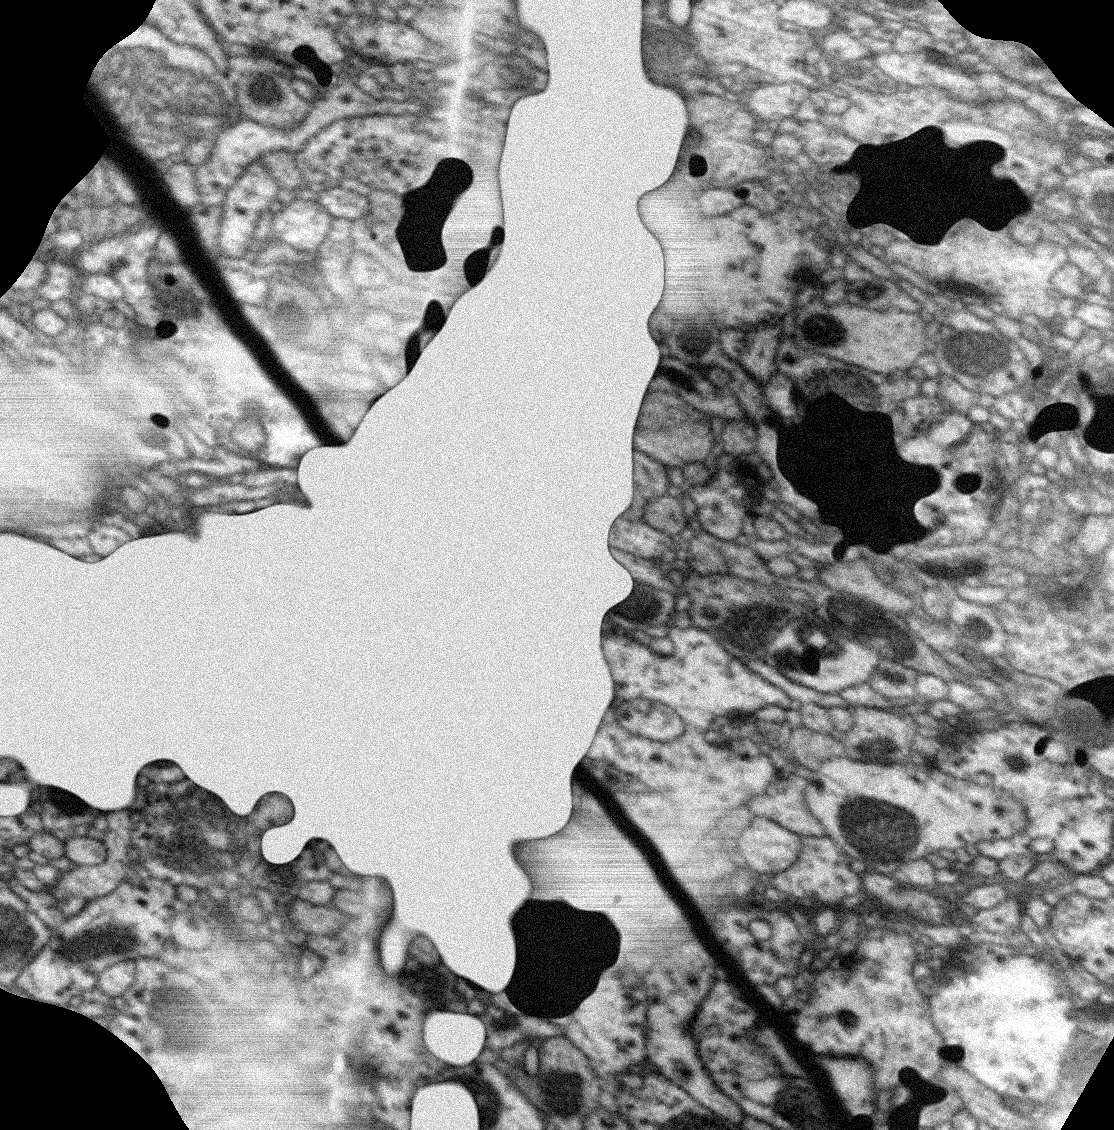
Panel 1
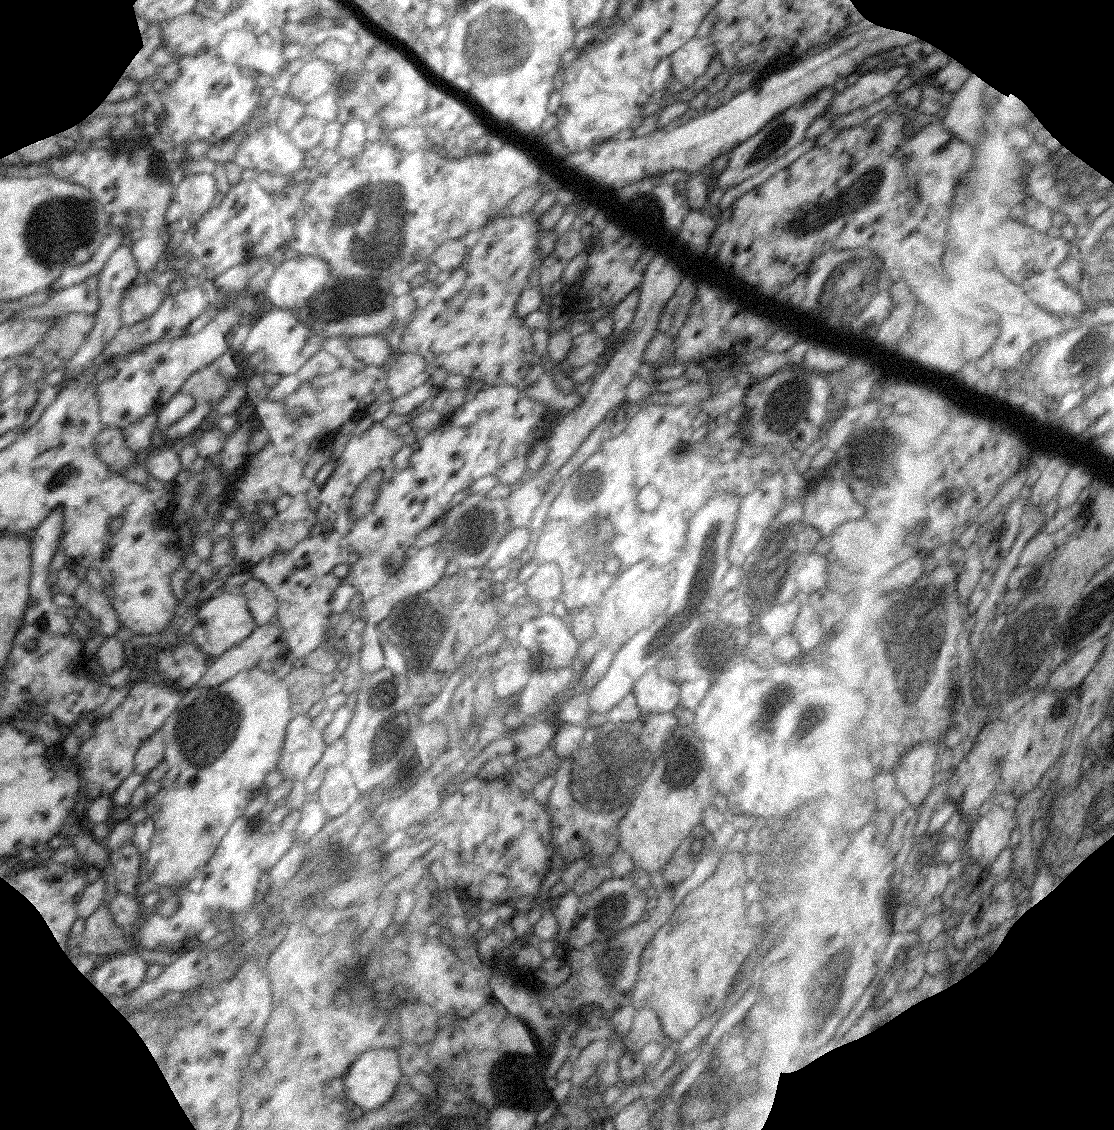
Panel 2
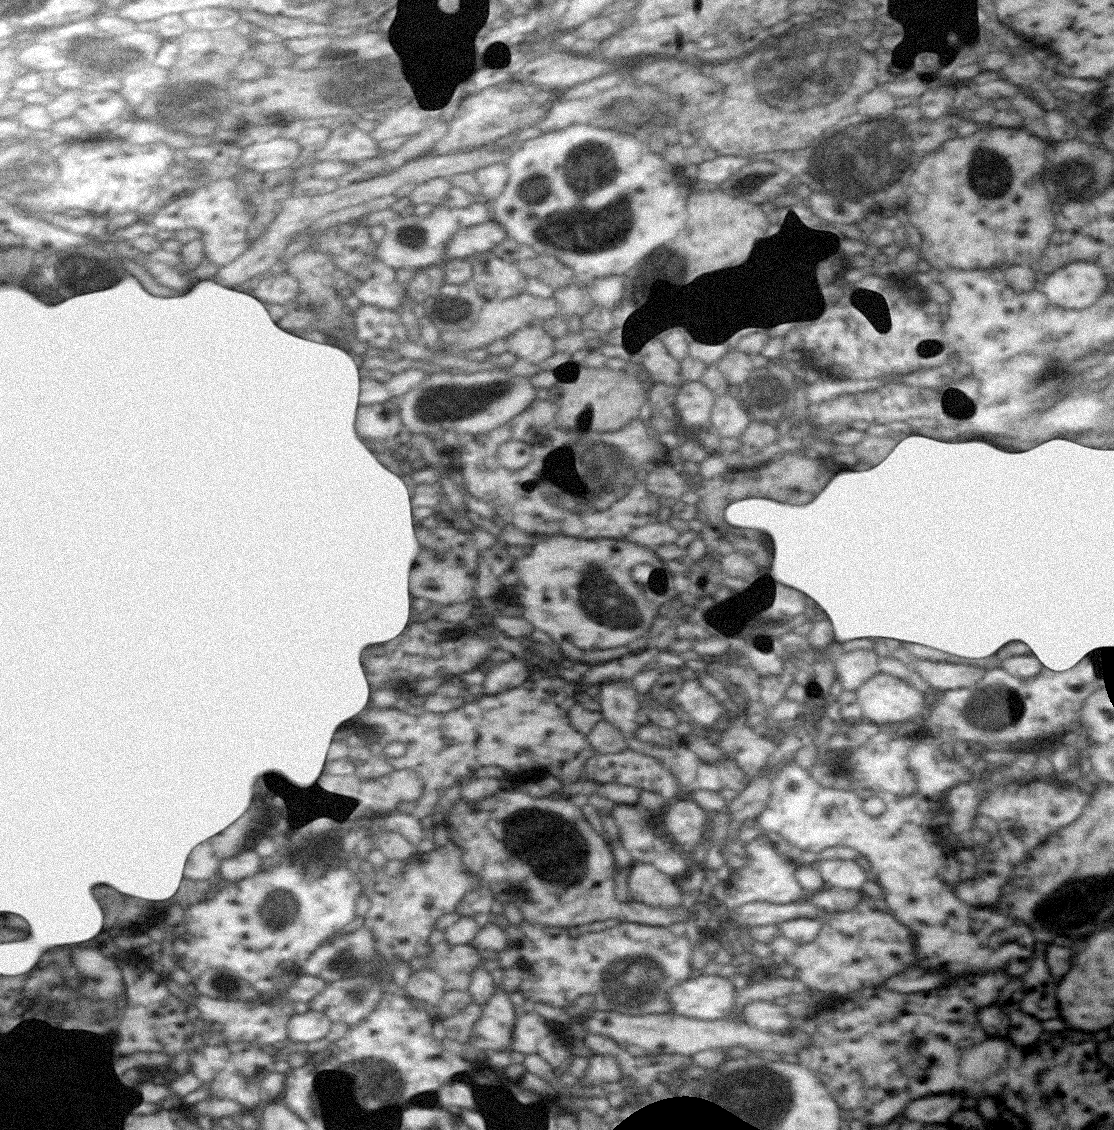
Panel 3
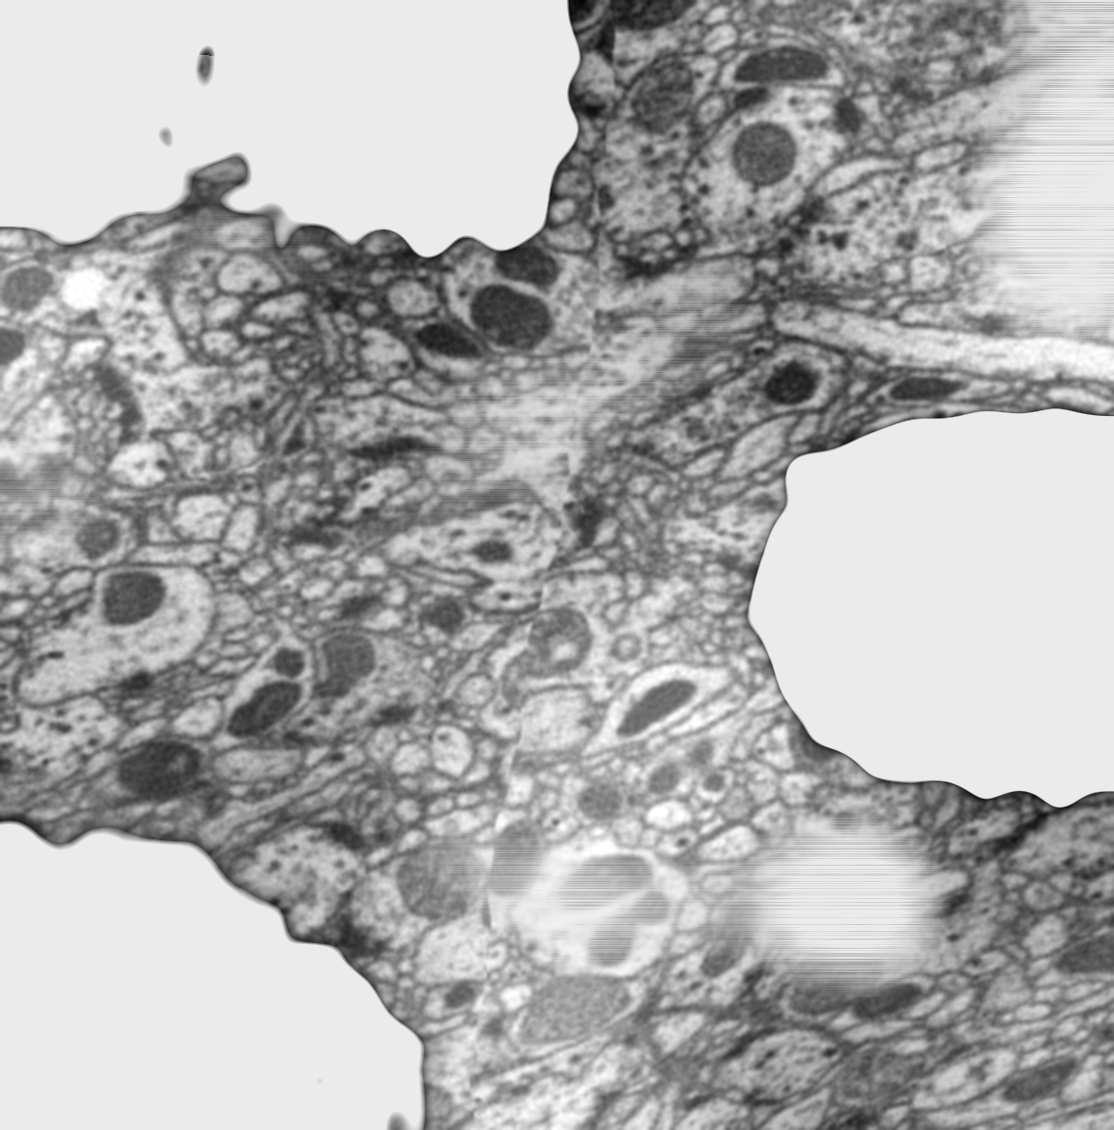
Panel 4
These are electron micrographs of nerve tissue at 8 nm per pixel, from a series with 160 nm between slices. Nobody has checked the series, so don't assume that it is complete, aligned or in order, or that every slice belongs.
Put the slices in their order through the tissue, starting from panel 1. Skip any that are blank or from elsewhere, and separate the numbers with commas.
1, 2, 4, 3

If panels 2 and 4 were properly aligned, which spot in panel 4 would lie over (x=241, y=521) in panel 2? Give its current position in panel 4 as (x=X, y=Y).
(x=266, y=438)

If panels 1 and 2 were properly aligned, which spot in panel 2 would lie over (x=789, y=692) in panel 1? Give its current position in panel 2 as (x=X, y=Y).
(x=363, y=680)

